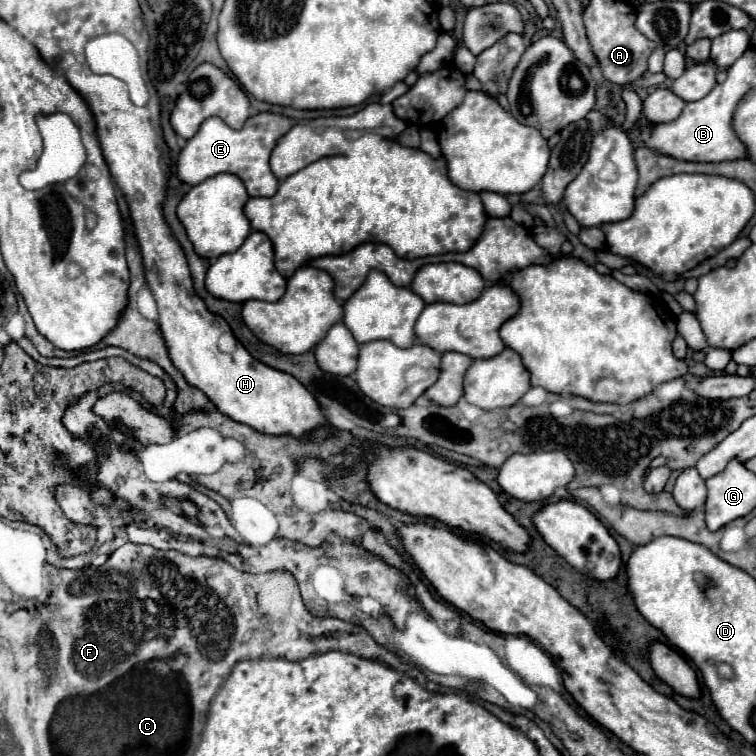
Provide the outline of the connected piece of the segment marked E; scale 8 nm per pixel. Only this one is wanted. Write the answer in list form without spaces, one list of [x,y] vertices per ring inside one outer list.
[[[257,113],[247,119],[245,127],[235,131],[219,117],[207,119],[195,137],[187,141],[177,159],[177,175],[181,181],[189,185],[199,185],[201,181],[217,175],[217,173],[233,173],[237,175],[251,197],[273,197],[279,187],[279,179],[271,173],[269,157],[277,141],[293,127],[293,119],[275,113]]]

